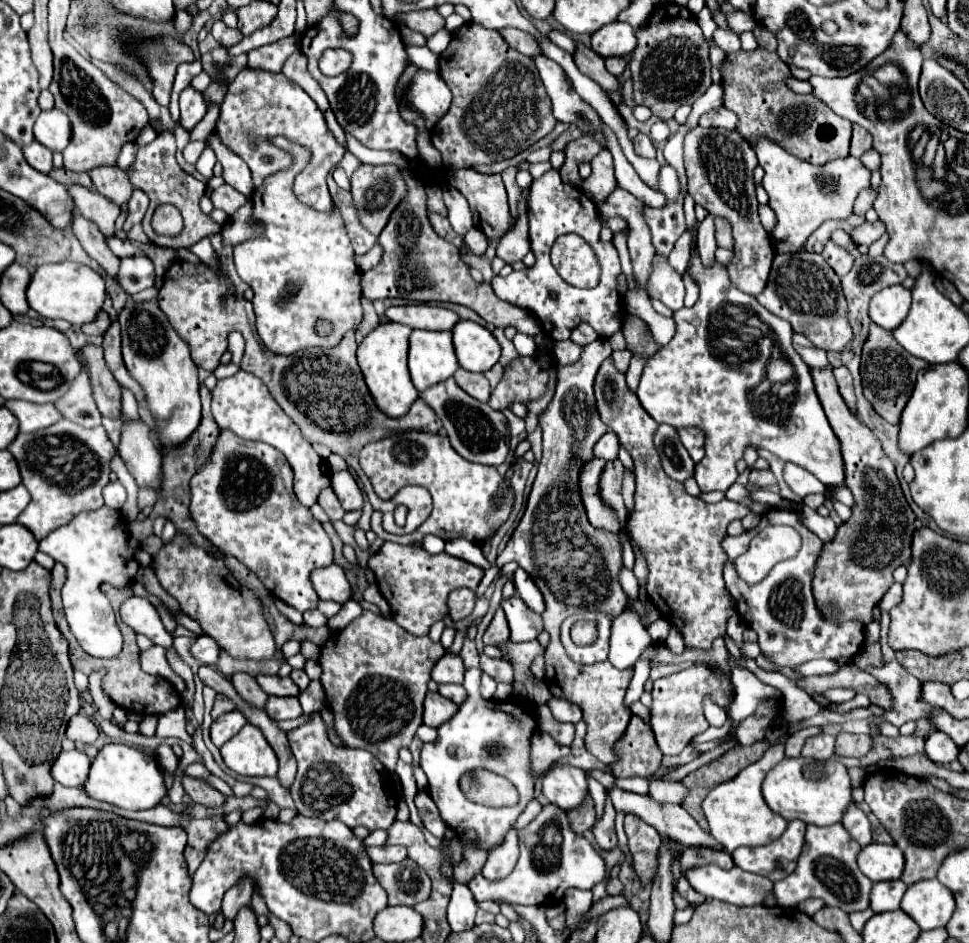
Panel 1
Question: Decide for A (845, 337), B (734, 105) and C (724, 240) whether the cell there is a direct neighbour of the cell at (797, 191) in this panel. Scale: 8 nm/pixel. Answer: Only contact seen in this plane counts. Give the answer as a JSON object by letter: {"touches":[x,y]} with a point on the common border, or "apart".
{"A":{"touches":[789,252]},"B":{"touches":[797,156]},"C":"apart"}

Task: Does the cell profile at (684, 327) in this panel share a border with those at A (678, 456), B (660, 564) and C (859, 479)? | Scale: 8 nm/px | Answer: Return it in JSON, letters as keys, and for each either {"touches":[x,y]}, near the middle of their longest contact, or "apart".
{"A":{"touches":[669,424]},"B":{"touches":[644,410]},"C":{"touches":[829,424]}}

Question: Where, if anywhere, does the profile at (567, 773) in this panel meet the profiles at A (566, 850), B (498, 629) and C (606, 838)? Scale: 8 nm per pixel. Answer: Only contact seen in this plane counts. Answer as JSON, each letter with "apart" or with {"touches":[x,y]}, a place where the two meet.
{"A":{"touches":[558,807]},"B":"apart","C":"apart"}

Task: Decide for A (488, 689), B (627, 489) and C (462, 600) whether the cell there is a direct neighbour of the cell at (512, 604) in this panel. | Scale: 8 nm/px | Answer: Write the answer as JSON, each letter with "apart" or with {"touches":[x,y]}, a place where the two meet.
{"A":"apart","B":"apart","C":"apart"}

